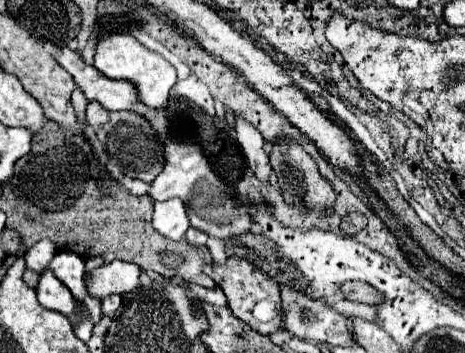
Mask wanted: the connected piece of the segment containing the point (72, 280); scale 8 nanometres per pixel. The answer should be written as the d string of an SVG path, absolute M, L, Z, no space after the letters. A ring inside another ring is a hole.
M61 251L53 257L47 269L53 269L57 279L63 281L69 287L69 291L89 307L93 323L97 323L101 319L101 301L89 297L85 291L85 285L83 285L85 259L81 259L79 255L73 255L73 251Z

